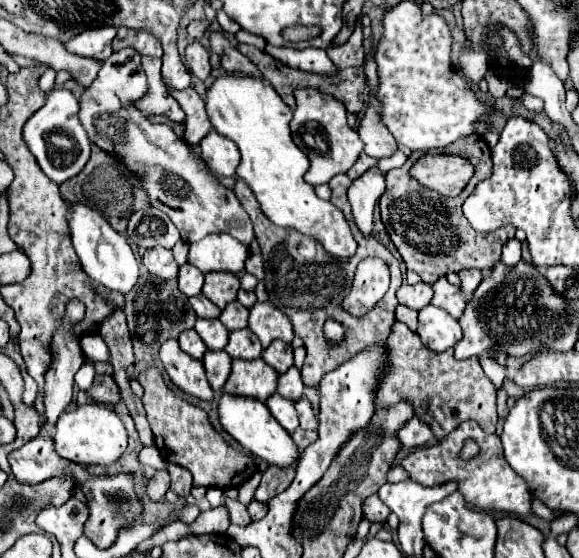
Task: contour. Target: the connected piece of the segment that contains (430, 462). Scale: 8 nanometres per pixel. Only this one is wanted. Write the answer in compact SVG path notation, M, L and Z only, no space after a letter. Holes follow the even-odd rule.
M472 420L462 422L438 446L420 448L420 450L414 450L412 454L404 456L400 464L410 474L410 480L414 480L422 486L440 486L446 482L456 482L458 490L464 494L464 500L468 506L476 506L480 510L508 512L508 514L530 514L532 494L530 494L526 482L516 472L512 472L512 468L506 464L500 438L496 434L486 434ZM468 438L472 438L472 440L476 440L476 444L480 444L480 452L472 460L462 460L460 451Z

